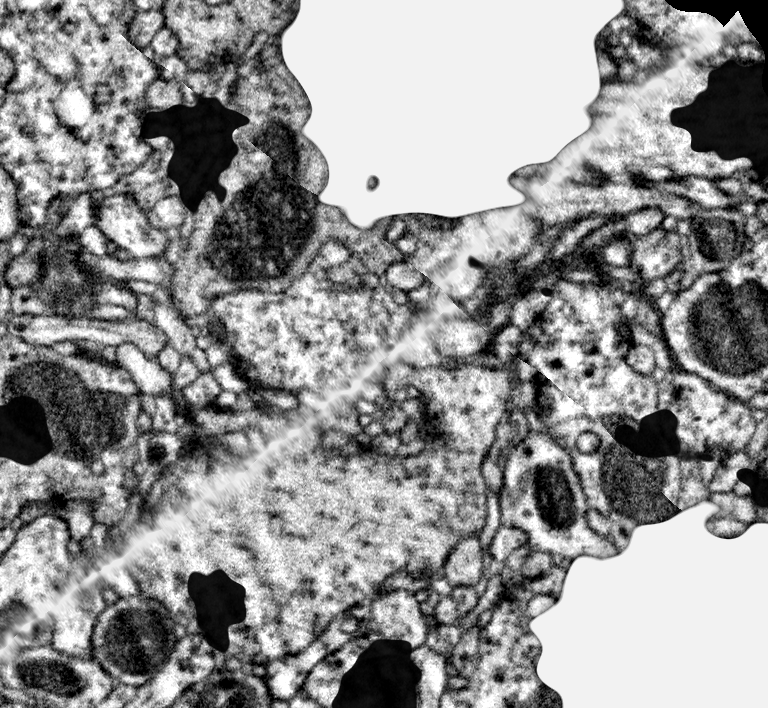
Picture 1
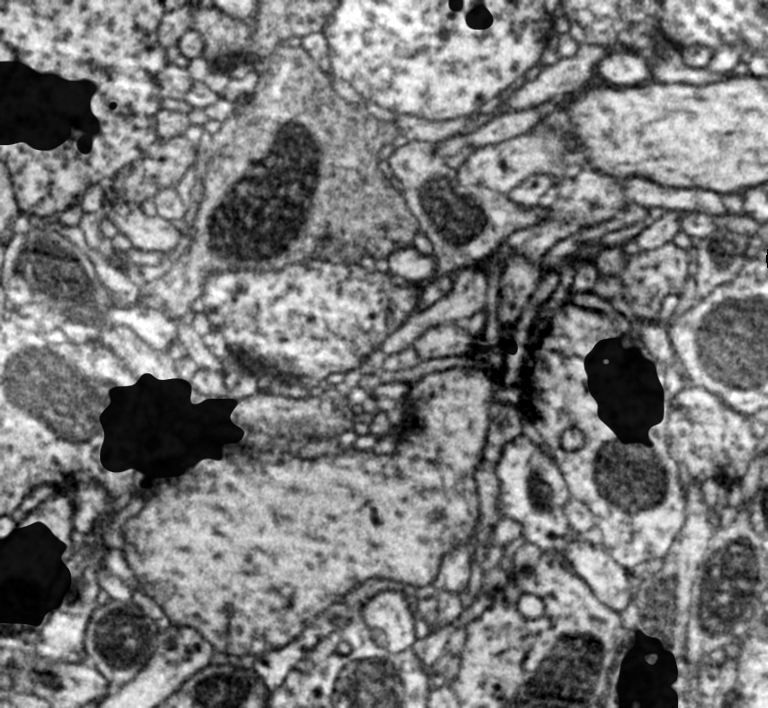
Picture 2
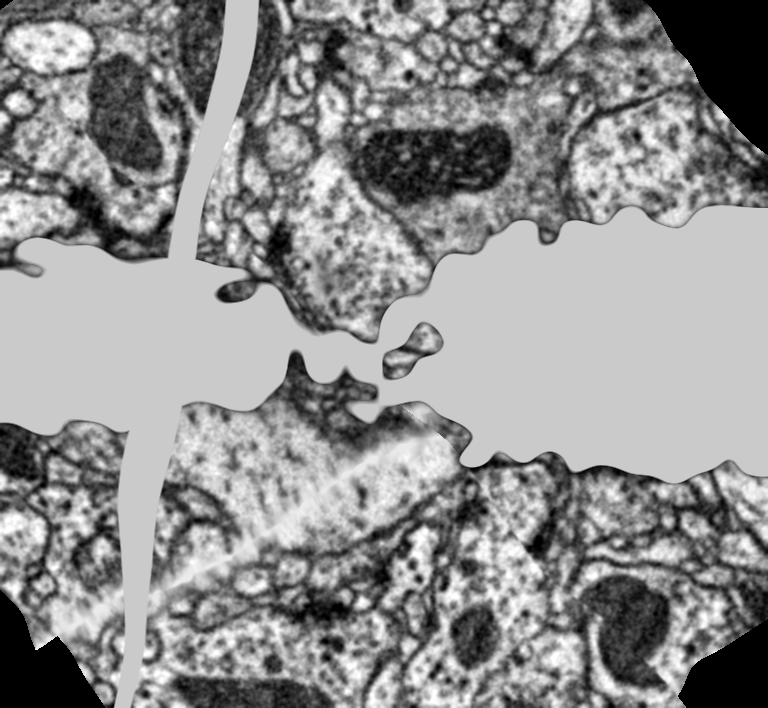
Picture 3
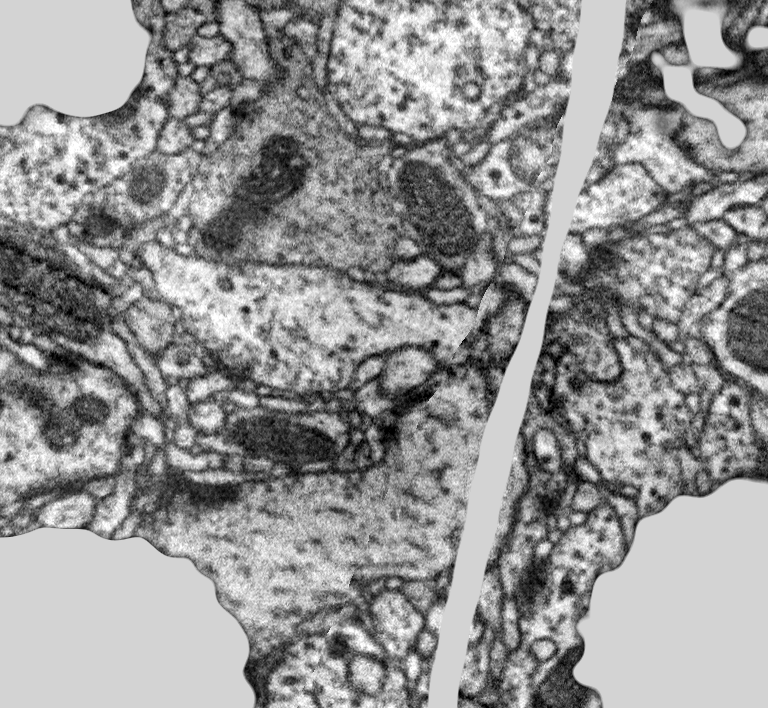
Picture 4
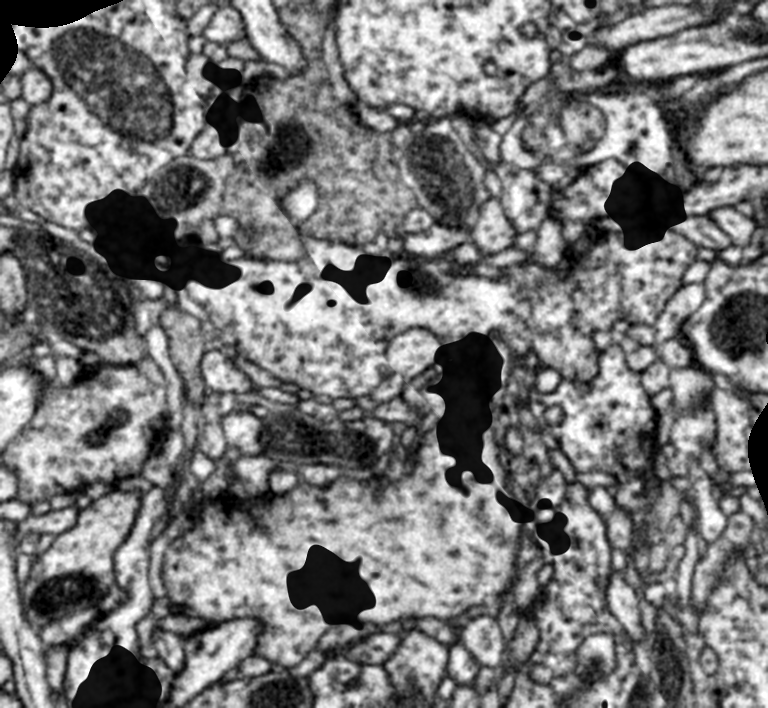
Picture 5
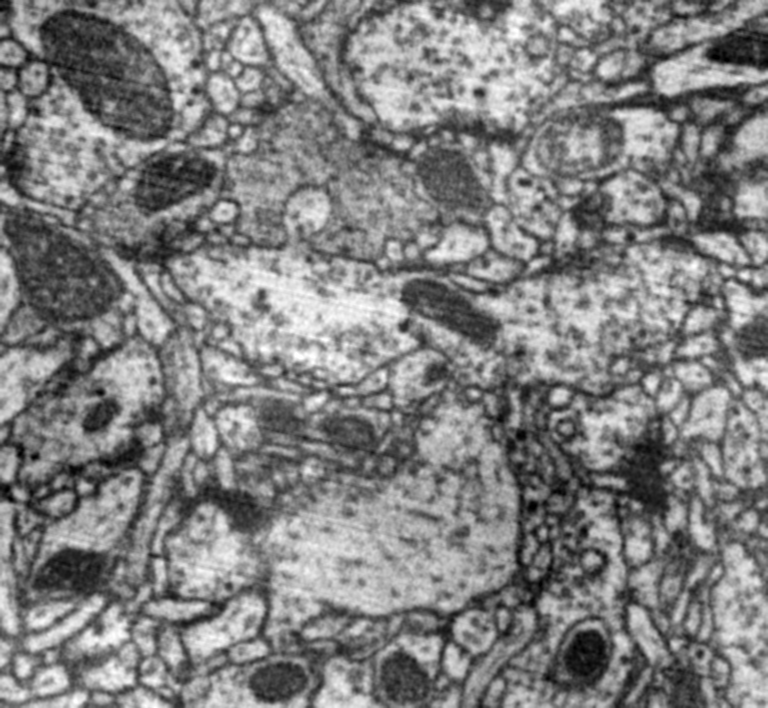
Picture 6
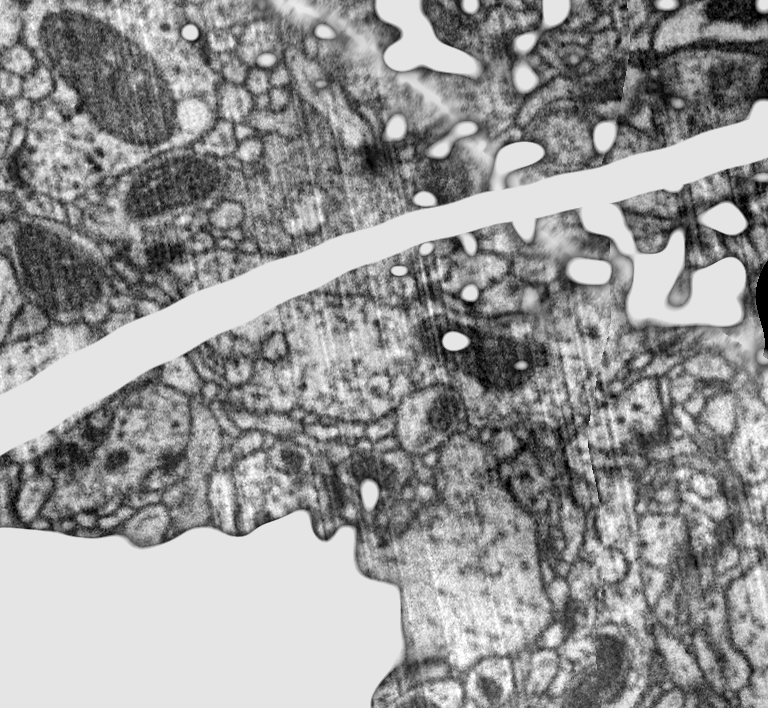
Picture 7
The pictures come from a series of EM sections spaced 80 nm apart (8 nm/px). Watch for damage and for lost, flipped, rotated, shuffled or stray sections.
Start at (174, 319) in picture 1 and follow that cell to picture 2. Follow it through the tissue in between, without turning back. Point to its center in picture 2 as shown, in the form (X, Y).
(195, 346)

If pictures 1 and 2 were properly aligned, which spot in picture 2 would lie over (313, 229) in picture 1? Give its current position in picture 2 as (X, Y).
(309, 215)

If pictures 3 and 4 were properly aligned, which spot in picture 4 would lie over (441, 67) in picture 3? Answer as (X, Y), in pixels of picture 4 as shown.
(186, 141)

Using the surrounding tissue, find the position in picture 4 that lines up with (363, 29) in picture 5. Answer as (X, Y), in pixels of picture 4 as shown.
(354, 54)

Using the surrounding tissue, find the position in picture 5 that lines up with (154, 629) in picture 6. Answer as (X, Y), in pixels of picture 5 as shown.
(164, 643)

